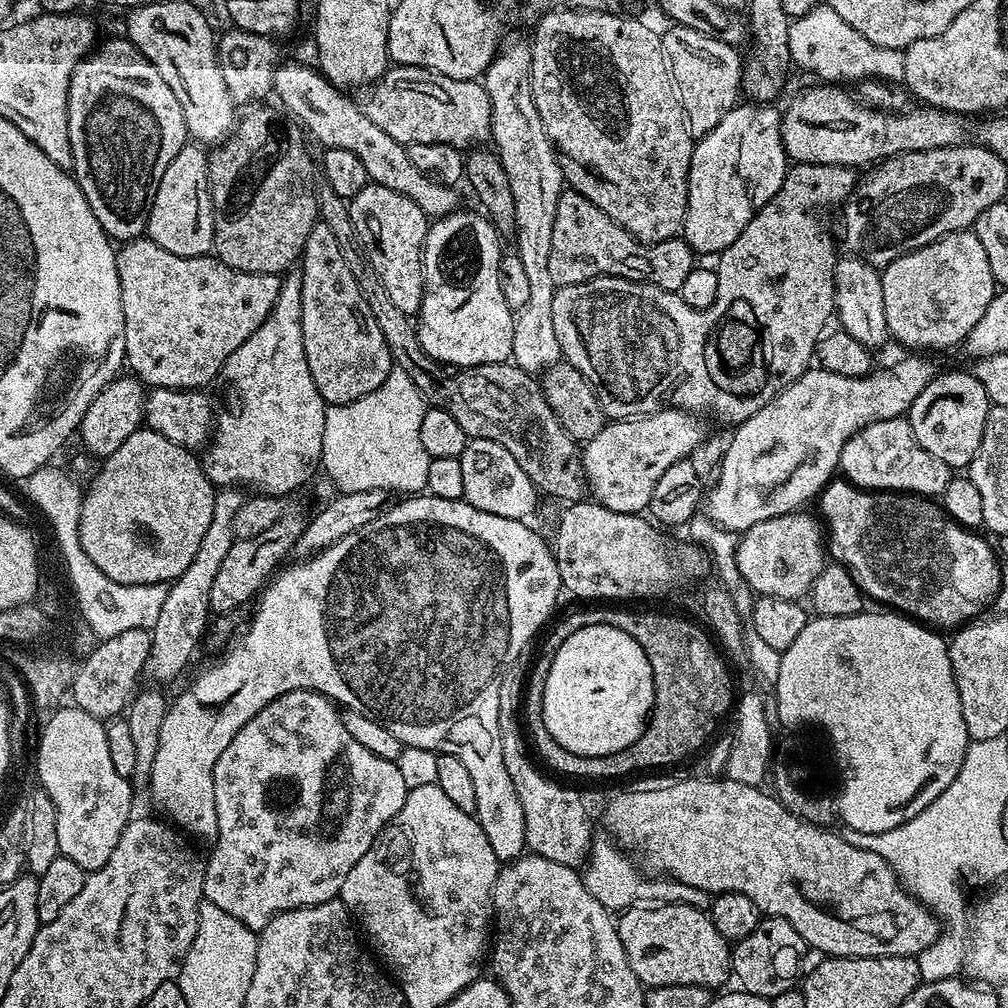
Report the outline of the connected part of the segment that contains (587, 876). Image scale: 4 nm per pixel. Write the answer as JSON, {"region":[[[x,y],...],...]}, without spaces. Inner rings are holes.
{"region":[[[593,839],[592,850],[588,853],[582,868],[584,885],[602,906],[609,910],[627,910],[633,906],[654,906],[654,898],[688,898],[698,896],[705,900],[709,893],[698,890],[694,886],[680,884],[671,878],[653,878],[645,874],[634,863],[633,857],[625,849],[617,846],[611,839]]]}

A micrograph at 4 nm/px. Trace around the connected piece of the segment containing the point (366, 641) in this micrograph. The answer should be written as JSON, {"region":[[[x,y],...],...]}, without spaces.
{"region":[[[412,494],[401,499],[404,500],[401,504],[393,503],[388,511],[374,518],[370,526],[362,526],[362,530],[342,538],[342,542],[330,546],[325,552],[319,552],[306,561],[293,563],[293,568],[285,567],[279,574],[273,575],[270,583],[255,601],[256,613],[252,616],[252,625],[249,626],[248,633],[217,664],[212,664],[205,672],[198,673],[193,678],[192,685],[185,692],[177,694],[176,701],[171,701],[166,718],[162,722],[162,734],[158,738],[158,754],[154,756],[150,789],[152,788],[153,802],[165,812],[163,815],[181,833],[189,837],[197,836],[200,840],[208,840],[207,842],[215,841],[218,834],[218,814],[214,810],[214,762],[222,758],[222,750],[226,750],[226,746],[234,742],[234,734],[238,734],[238,730],[242,730],[242,726],[246,726],[246,722],[250,722],[250,718],[254,718],[258,710],[270,706],[270,702],[274,702],[274,698],[282,694],[307,690],[319,692],[341,709],[357,712],[392,729],[394,738],[398,738],[401,745],[430,750],[441,756],[456,756],[458,762],[463,762],[466,770],[470,770],[470,778],[474,781],[474,794],[478,797],[474,815],[482,826],[486,839],[490,841],[490,847],[496,857],[502,862],[507,862],[525,855],[526,814],[522,814],[518,790],[514,790],[514,782],[510,782],[510,774],[506,774],[506,762],[502,758],[498,690],[502,686],[501,673],[515,665],[512,663],[523,654],[524,647],[535,638],[536,631],[553,619],[552,611],[556,608],[556,599],[562,596],[556,558],[549,541],[547,544],[531,528],[531,523],[514,518],[498,518],[498,514],[486,514],[486,510],[470,506],[463,498],[451,500],[448,496],[426,495]]]}

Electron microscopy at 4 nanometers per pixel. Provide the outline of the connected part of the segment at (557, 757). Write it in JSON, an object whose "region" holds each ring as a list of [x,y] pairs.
{"region":[[[604,606],[601,608],[604,608],[601,612],[572,612],[565,620],[558,621],[559,619],[557,619],[551,625],[551,628],[553,627],[552,633],[545,638],[544,645],[540,648],[540,657],[537,658],[536,665],[532,668],[532,673],[529,671],[526,676],[526,687],[522,697],[522,720],[526,725],[526,732],[530,737],[531,743],[534,748],[534,743],[536,743],[536,748],[540,751],[541,758],[553,768],[553,770],[551,769],[553,773],[561,772],[564,776],[585,776],[588,780],[604,779],[611,781],[616,778],[616,760],[611,760],[609,756],[579,756],[573,752],[566,751],[562,746],[558,746],[558,742],[554,742],[554,738],[550,738],[542,718],[542,698],[546,690],[546,674],[550,674],[550,662],[554,658],[558,646],[562,646],[562,642],[566,642],[566,638],[570,634],[574,634],[574,630],[584,628],[588,624],[612,624],[615,628],[619,624],[624,624],[625,609],[623,607]]]}

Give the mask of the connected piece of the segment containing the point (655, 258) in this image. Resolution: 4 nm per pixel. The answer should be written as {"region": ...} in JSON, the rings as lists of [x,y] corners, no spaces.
{"region":[[[566,190],[558,198],[554,234],[550,237],[550,278],[558,286],[590,282],[599,276],[621,276],[651,282],[667,292],[679,292],[682,281],[694,266],[692,259],[693,250],[683,238],[643,244],[581,192]]]}

